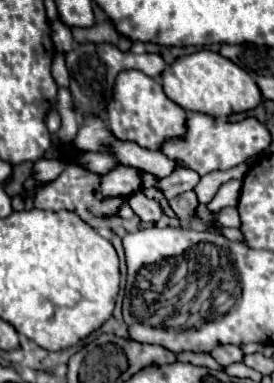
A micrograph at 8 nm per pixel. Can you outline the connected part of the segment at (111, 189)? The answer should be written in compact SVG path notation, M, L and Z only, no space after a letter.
M114 165L108 173L100 175L100 187L98 187L98 197L124 197L128 199L130 195L138 193L142 189L142 173L136 167L128 165Z

